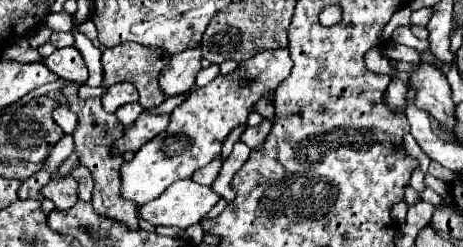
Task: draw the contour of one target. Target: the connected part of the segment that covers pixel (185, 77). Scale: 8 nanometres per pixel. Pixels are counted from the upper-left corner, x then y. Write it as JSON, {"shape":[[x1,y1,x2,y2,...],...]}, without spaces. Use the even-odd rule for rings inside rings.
{"shape":[[201,45,173,55,169,65,159,75,161,89,167,97,181,95,195,85,195,75,201,71]]}

